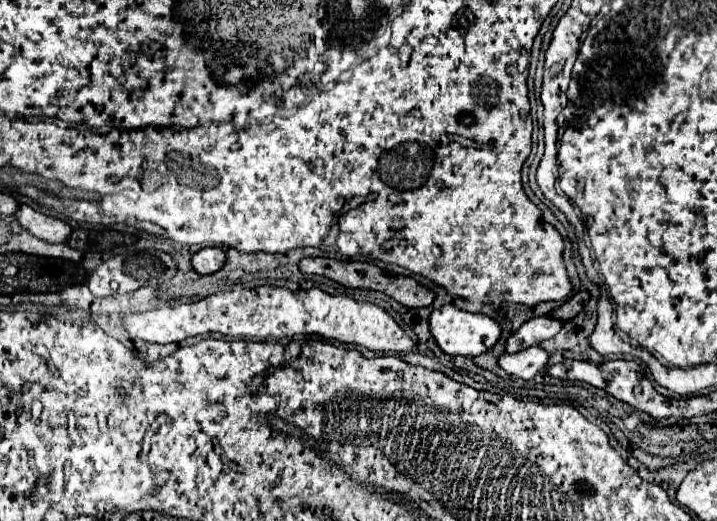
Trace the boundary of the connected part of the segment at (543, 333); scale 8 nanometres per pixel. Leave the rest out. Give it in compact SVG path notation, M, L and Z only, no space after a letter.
M550 315L534 317L534 319L526 321L526 325L522 325L522 329L518 329L516 333L510 335L510 339L506 341L506 353L516 353L526 347L538 345L538 343L554 337L560 329L562 329L562 321L558 321Z

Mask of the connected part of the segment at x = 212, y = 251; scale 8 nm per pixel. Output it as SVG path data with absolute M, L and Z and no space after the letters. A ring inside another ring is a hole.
M206 247L206 249L200 249L198 253L194 253L190 257L190 263L196 273L210 275L210 273L216 273L218 269L224 267L226 255L224 255L224 251L216 249L216 247Z

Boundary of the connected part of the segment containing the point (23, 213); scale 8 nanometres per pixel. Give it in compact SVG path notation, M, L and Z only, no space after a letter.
M20 205L20 209L16 211L14 217L18 219L22 229L26 229L34 237L38 237L42 241L48 241L48 243L66 243L66 239L72 233L68 223L64 223L56 217L38 213L28 205Z

